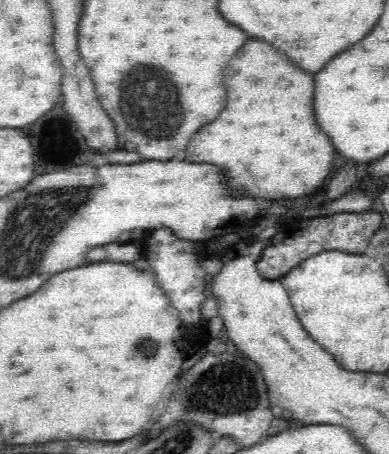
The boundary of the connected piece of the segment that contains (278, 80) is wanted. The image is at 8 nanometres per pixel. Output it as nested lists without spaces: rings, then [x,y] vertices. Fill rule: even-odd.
[[[248,40],[226,64],[224,82],[228,106],[190,140],[186,161],[222,166],[230,186],[248,190],[256,198],[302,196],[334,170],[334,146],[314,126],[312,74],[298,70],[286,54],[274,50],[268,42]]]

